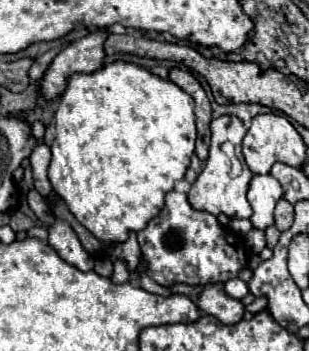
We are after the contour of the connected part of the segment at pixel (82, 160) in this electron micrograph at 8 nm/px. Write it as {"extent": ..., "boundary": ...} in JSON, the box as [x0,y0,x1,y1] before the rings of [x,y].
{"extent":[49,62,197,242],"boundary":[[[111,62],[101,66],[99,70],[91,72],[91,74],[71,74],[65,92],[60,96],[59,108],[55,112],[55,142],[51,144],[51,166],[49,166],[49,182],[53,186],[53,190],[63,198],[63,202],[67,204],[67,208],[71,210],[71,214],[97,238],[103,242],[123,242],[127,240],[129,232],[139,232],[141,228],[145,228],[145,224],[157,216],[165,204],[165,194],[169,190],[173,190],[175,182],[183,180],[185,170],[189,166],[189,160],[195,152],[195,141],[197,138],[196,120],[193,114],[193,100],[189,94],[185,94],[177,84],[173,84],[171,80],[161,80],[159,76],[155,76],[153,72],[131,64],[131,62]]]}

